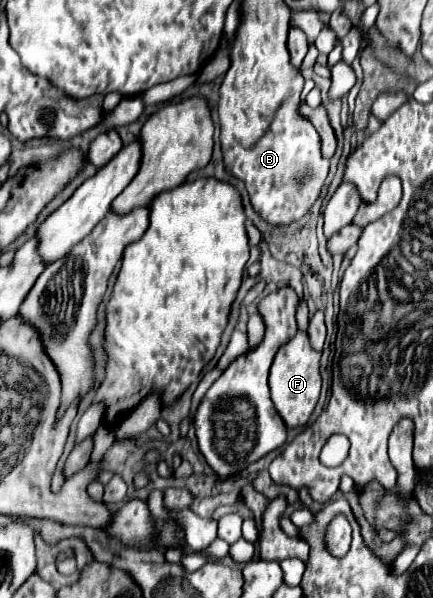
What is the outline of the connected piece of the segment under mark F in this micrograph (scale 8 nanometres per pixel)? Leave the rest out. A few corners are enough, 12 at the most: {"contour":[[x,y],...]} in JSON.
{"contour":[[299,331],[275,355],[269,389],[287,427],[321,391],[319,359]]}

